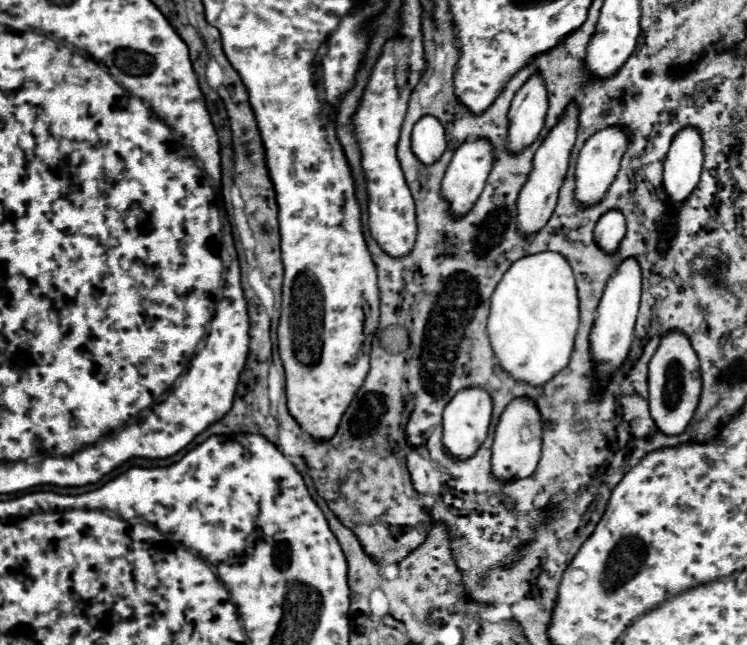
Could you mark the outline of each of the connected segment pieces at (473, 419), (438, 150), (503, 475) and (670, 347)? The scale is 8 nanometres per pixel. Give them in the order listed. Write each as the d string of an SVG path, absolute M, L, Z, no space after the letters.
M462 388L460 392L456 392L456 396L444 408L442 442L444 442L444 448L448 450L448 454L454 454L460 460L472 456L488 434L490 418L492 418L492 398L488 396L488 392L484 392L484 388Z
M422 116L412 130L412 152L424 164L436 162L446 150L446 134L440 120L434 116Z
M518 396L508 404L508 408L502 412L500 422L496 426L494 446L492 446L492 472L500 480L512 480L512 478L524 478L530 476L540 460L542 450L542 420L540 410L528 396Z
M672 330L660 338L660 346L650 360L648 386L650 386L648 404L650 404L650 414L656 422L656 426L664 434L684 432L690 418L694 416L694 410L700 400L700 390L702 390L700 362L698 362L698 356L696 356L688 336Z

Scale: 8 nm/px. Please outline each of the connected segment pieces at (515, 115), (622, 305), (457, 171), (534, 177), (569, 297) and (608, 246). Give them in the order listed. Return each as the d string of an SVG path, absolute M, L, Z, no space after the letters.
M536 72L516 92L508 112L508 118L510 118L508 150L510 152L518 152L530 146L538 138L544 126L546 110L548 110L546 84L540 72Z
M628 256L618 264L616 272L610 276L610 280L606 284L606 290L604 290L600 306L598 306L598 316L596 316L592 334L590 334L592 356L598 364L600 380L614 374L628 356L630 344L634 340L634 322L636 322L636 314L638 314L638 304L640 304L640 292L642 292L640 264L634 256Z
M484 138L468 140L454 152L454 158L442 180L442 196L450 202L450 210L454 216L462 216L474 206L474 202L478 200L478 196L486 184L486 178L494 166L494 162L496 162L496 156L492 152L492 144L488 144L488 140L484 140Z
M570 102L560 116L560 120L554 124L554 128L548 132L548 136L542 140L540 148L536 150L534 156L534 168L530 172L528 182L524 184L520 198L518 198L518 228L526 234L532 236L538 232L550 218L556 206L558 190L564 182L564 176L568 172L568 162L570 162L570 152L576 142L576 128L578 128L578 116L580 116L580 106L576 102Z
M558 252L516 260L492 294L488 334L498 364L518 380L546 384L568 362L578 330L578 296L572 268Z
M606 212L596 228L594 228L594 240L600 244L600 248L604 248L606 252L614 252L620 244L620 240L626 234L626 220L622 212Z

